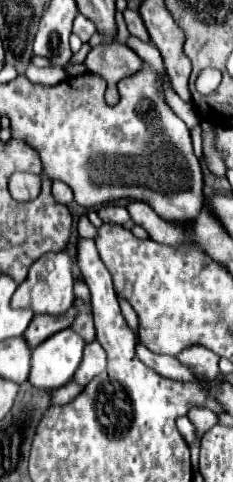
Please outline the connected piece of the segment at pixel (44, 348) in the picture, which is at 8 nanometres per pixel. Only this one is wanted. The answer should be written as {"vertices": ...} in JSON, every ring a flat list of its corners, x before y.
{"vertices":[[64,329,32,349,32,369,28,381,38,389,58,389,68,383,82,361,86,341,74,331]]}

